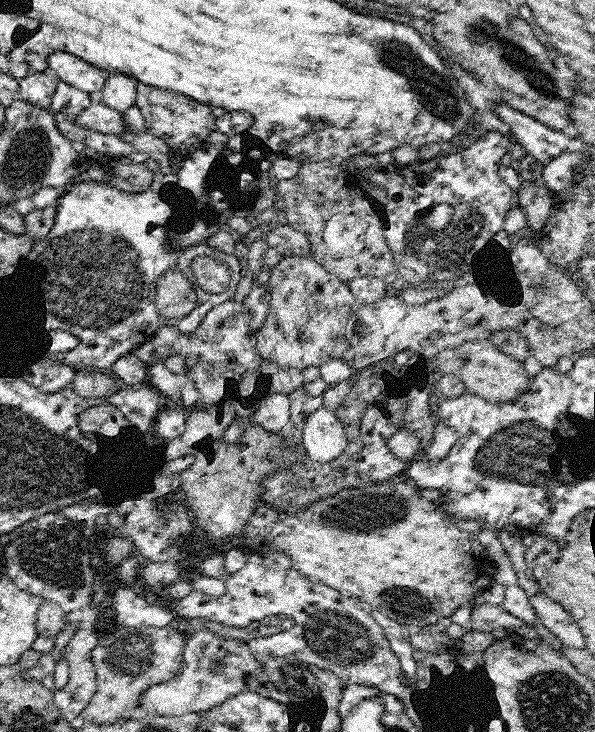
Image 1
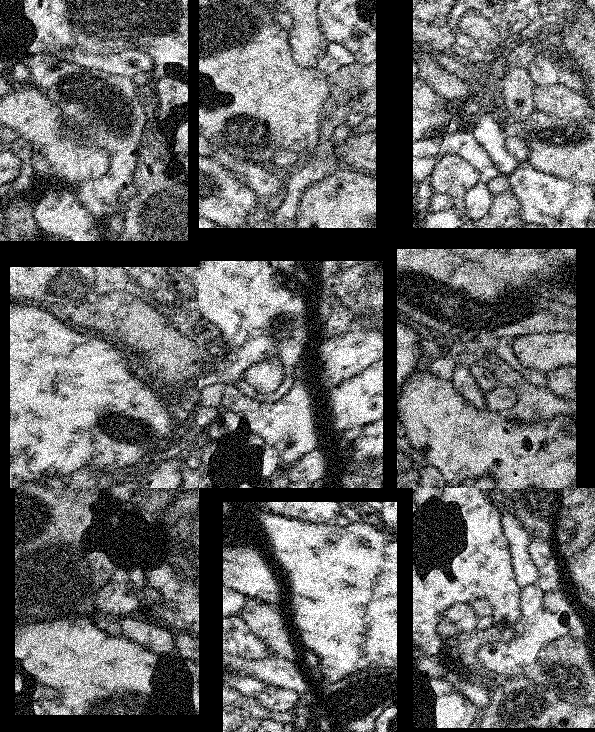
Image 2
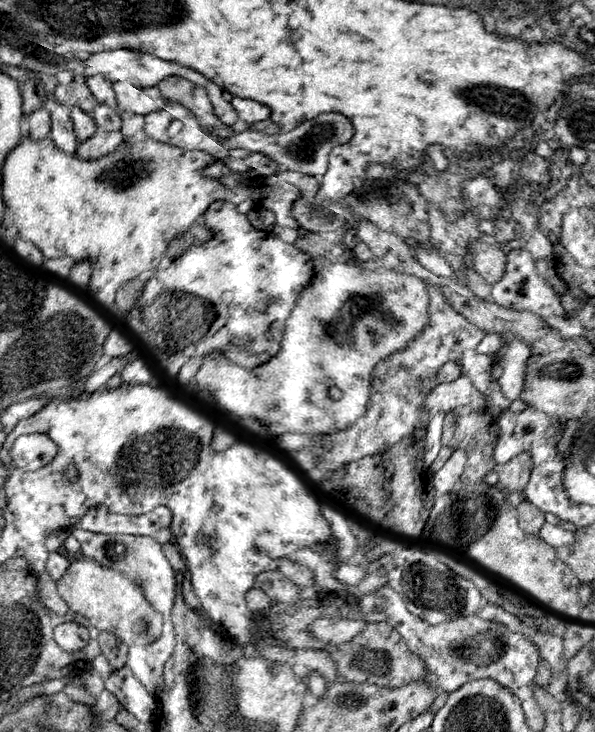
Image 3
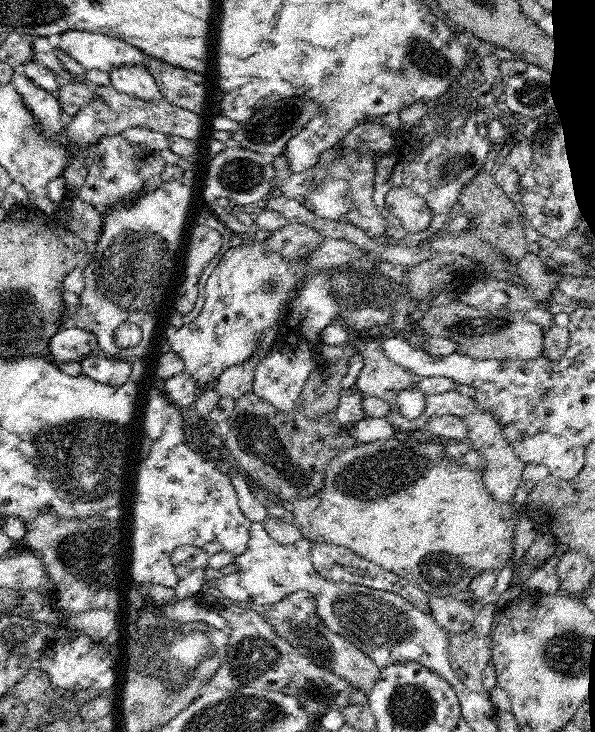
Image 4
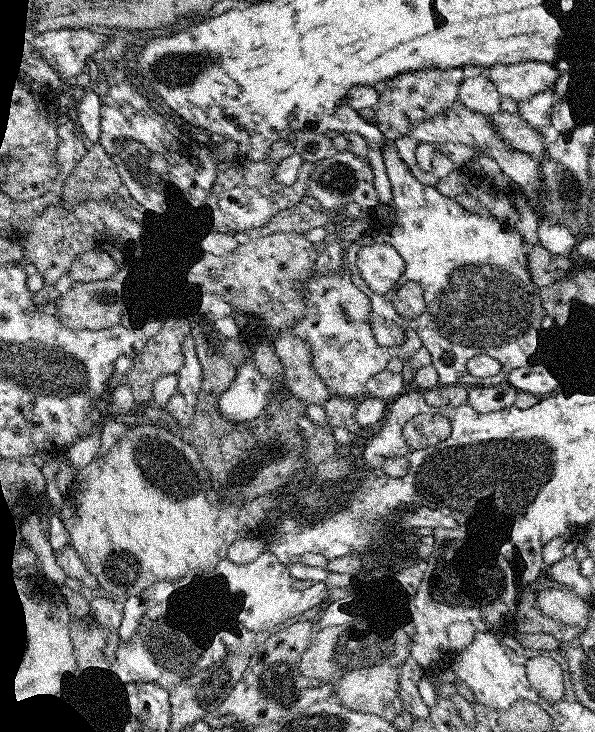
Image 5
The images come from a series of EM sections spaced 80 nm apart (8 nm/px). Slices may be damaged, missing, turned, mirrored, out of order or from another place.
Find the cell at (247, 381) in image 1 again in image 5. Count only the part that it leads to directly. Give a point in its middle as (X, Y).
(300, 381)

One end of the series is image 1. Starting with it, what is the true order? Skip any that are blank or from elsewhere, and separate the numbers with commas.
1, 5, 4, 2, 3

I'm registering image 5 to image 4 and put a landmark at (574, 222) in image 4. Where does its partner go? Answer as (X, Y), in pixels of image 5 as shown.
(16, 180)

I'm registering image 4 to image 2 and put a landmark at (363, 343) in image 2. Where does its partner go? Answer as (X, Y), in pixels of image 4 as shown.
(325, 248)

